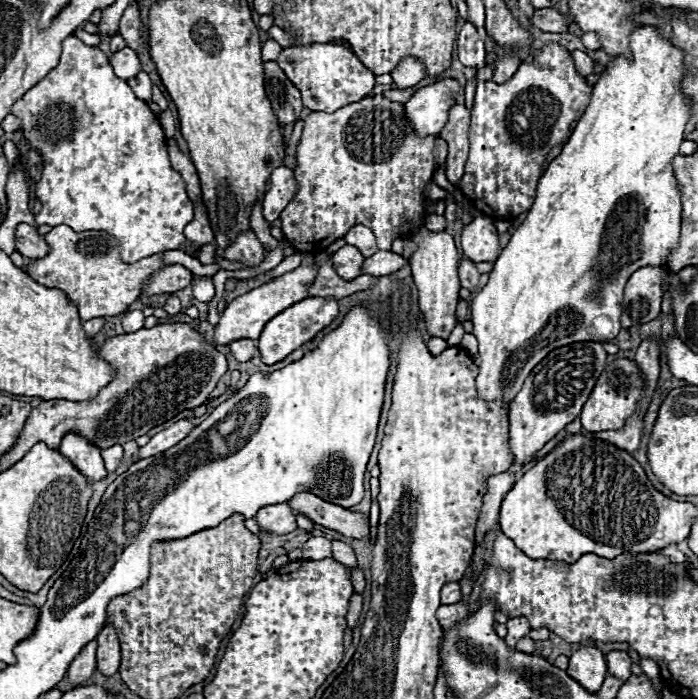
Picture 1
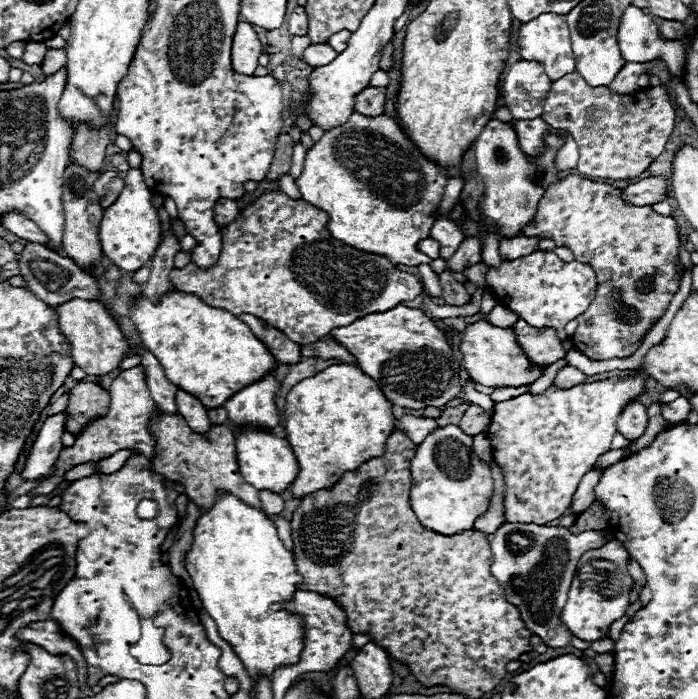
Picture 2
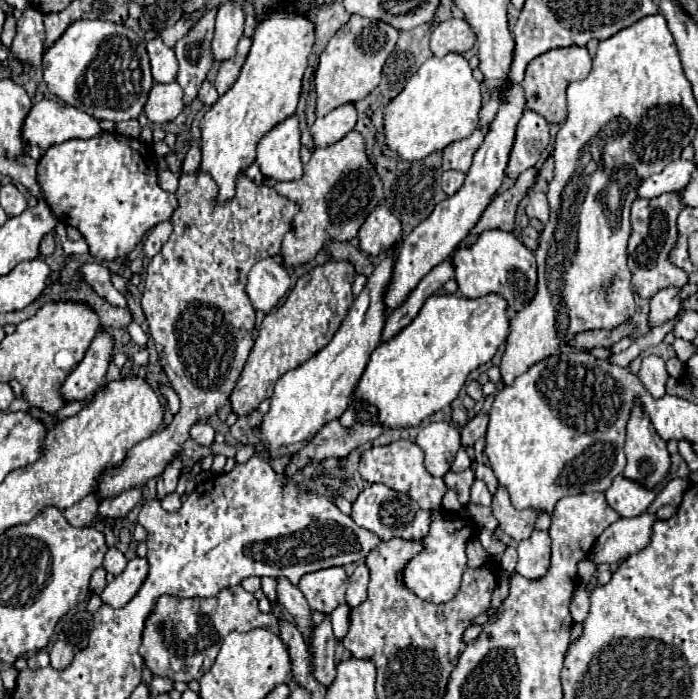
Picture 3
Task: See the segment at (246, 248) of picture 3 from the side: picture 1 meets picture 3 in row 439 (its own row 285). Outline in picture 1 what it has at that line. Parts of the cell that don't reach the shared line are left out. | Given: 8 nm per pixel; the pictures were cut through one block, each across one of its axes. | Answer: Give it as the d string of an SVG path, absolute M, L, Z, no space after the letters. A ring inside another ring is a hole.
M172 264L168 268L162 268L156 272L156 276L150 278L150 284L144 286L144 294L162 294L162 292L176 292L190 284L192 272L180 264Z

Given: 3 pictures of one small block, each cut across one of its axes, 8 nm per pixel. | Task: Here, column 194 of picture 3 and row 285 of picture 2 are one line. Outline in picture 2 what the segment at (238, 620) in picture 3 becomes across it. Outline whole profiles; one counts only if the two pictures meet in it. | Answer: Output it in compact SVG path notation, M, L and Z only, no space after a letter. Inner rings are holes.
M568 174L564 178L560 178L556 184L550 184L546 188L546 194L544 198L540 200L538 204L538 214L536 214L536 220L524 228L522 236L540 236L540 238L554 238L556 240L556 246L568 246L572 252L574 252L574 260L578 262L584 262L584 264L590 264L594 270L596 270L596 278L598 278L598 290L596 290L596 298L592 300L592 304L588 306L586 312L582 312L576 320L578 320L578 330L572 334L572 344L578 352L582 352L584 356L588 356L590 360L610 360L610 358L628 358L632 356L644 342L644 336L652 330L652 326L664 316L672 296L678 292L680 288L680 276L678 276L678 232L676 232L676 220L672 216L660 216L658 212L652 210L652 206L634 206L634 204L628 204L620 198L622 190L606 184L606 182L594 182L594 180L588 180L588 178L582 178L580 174Z

